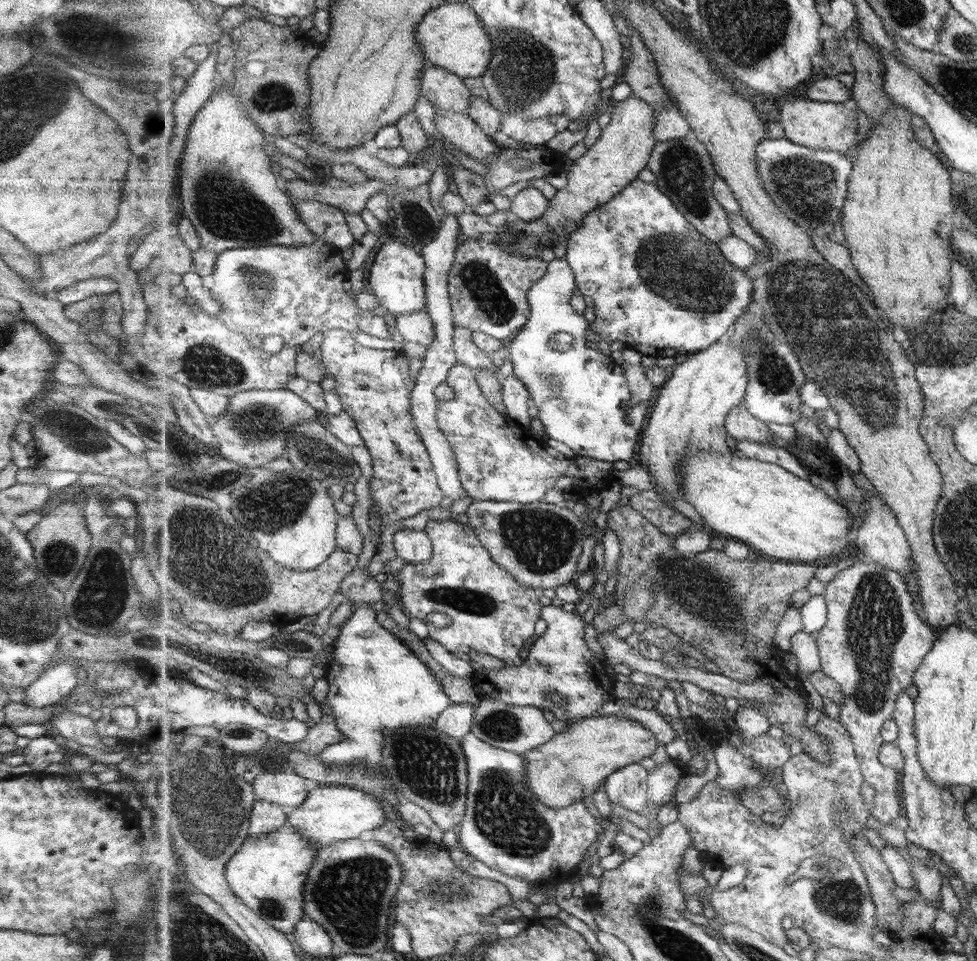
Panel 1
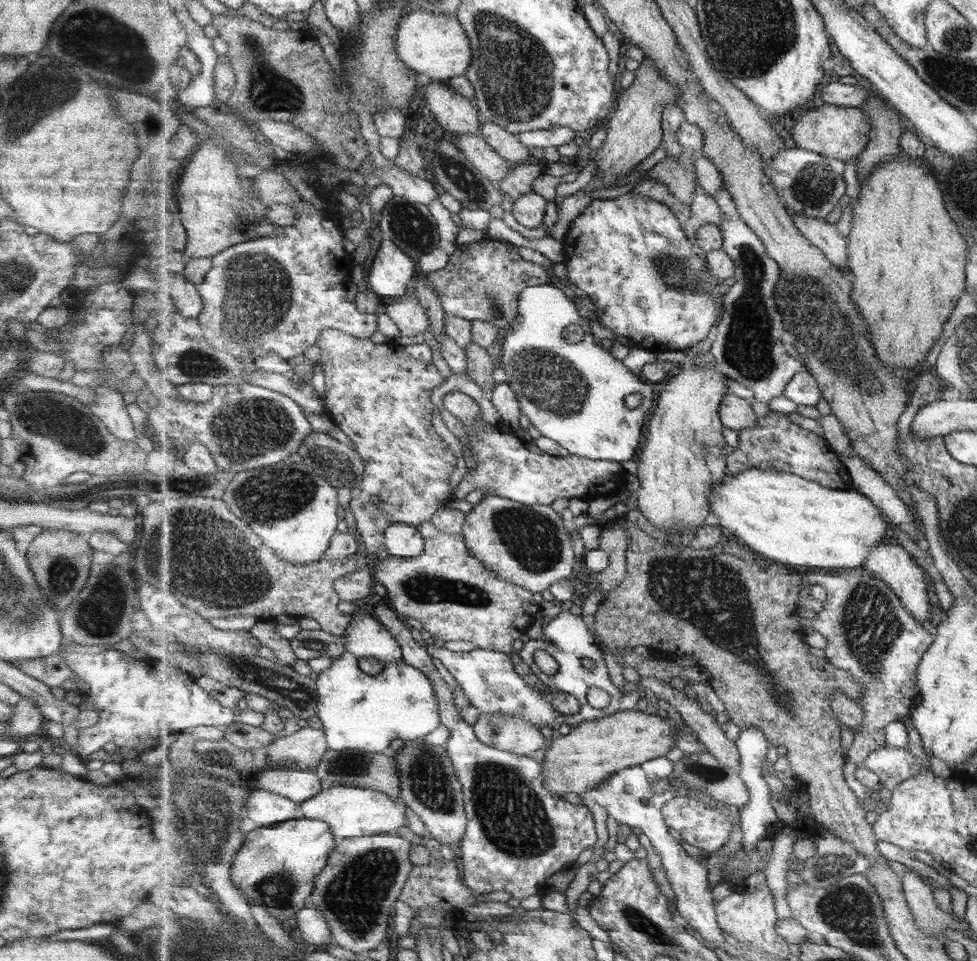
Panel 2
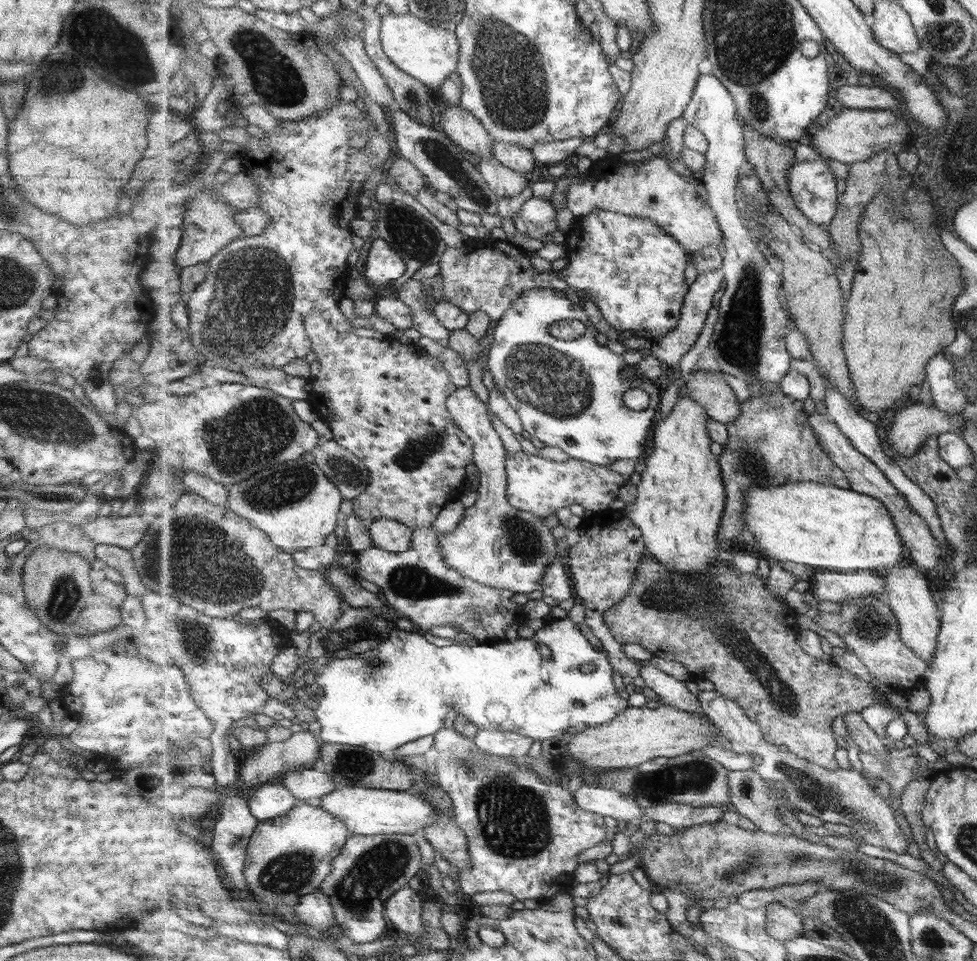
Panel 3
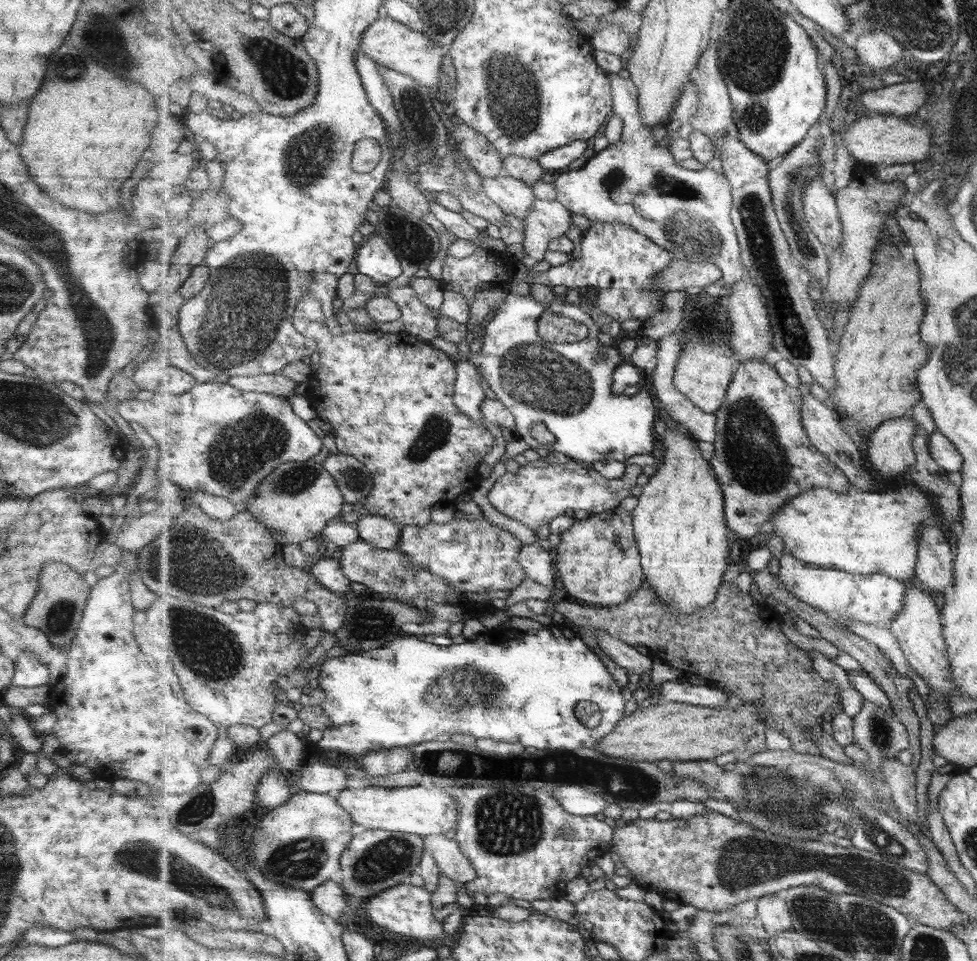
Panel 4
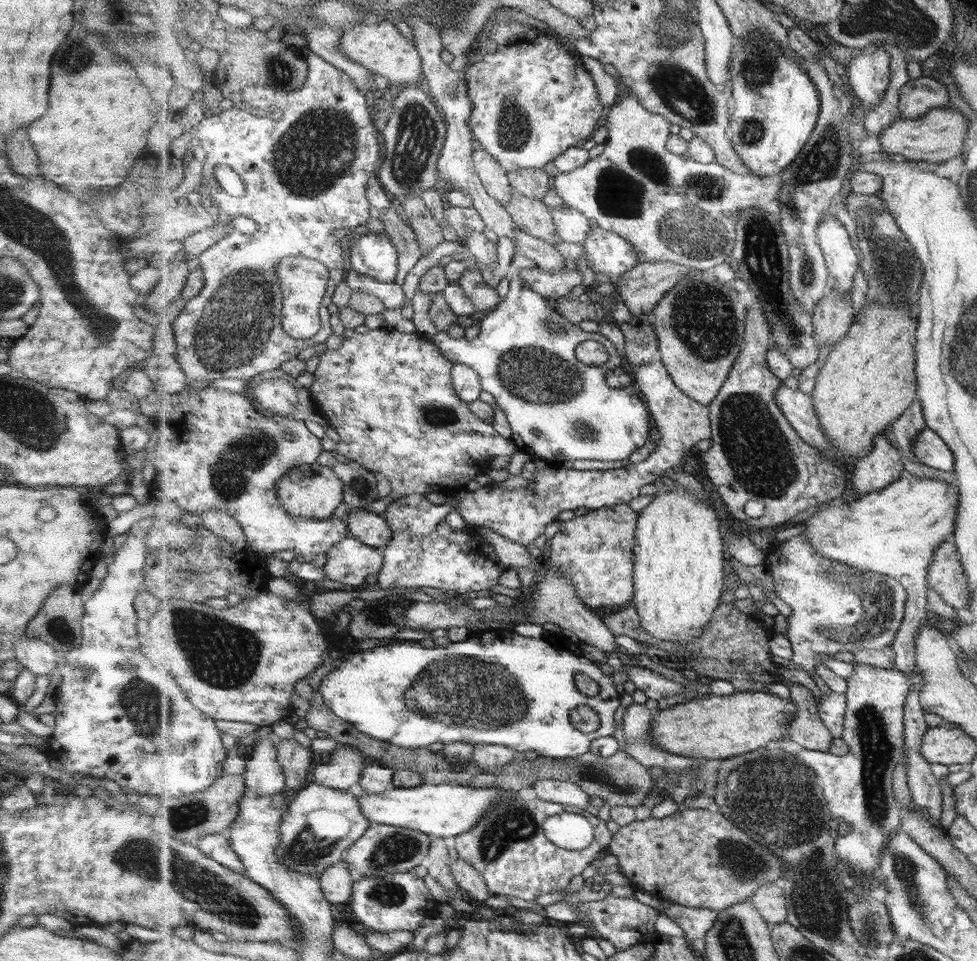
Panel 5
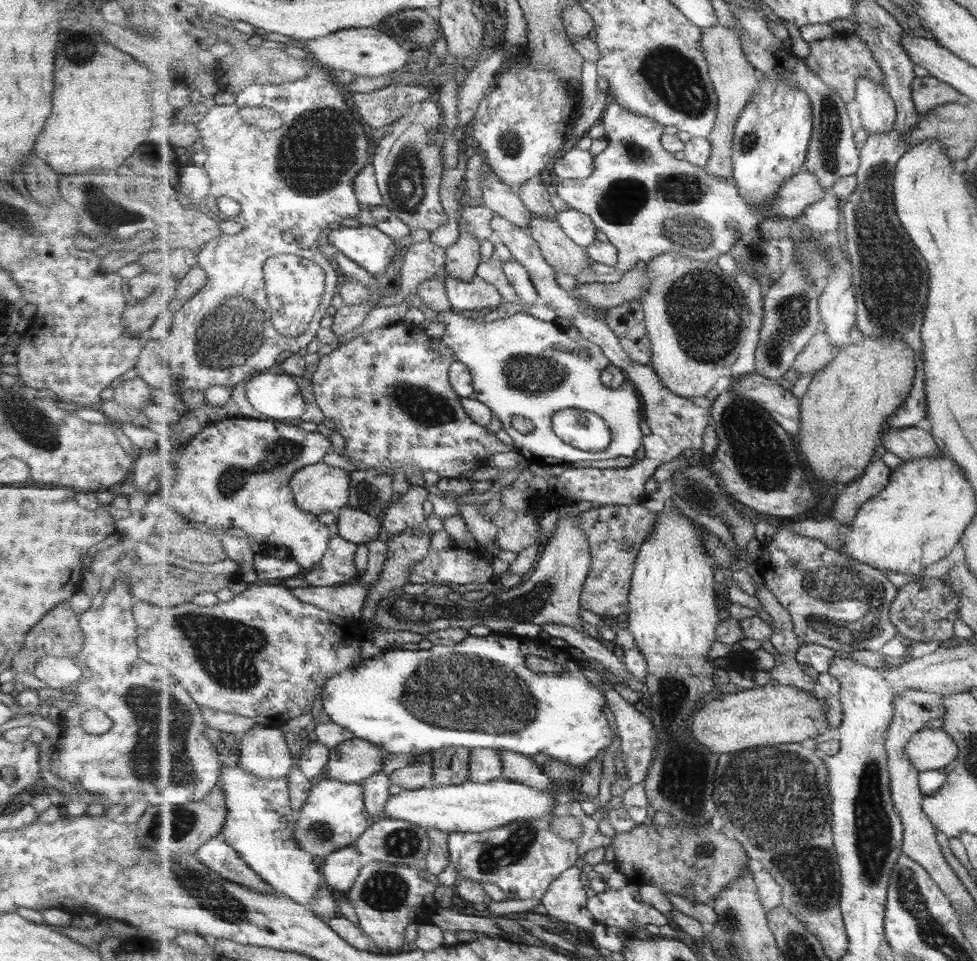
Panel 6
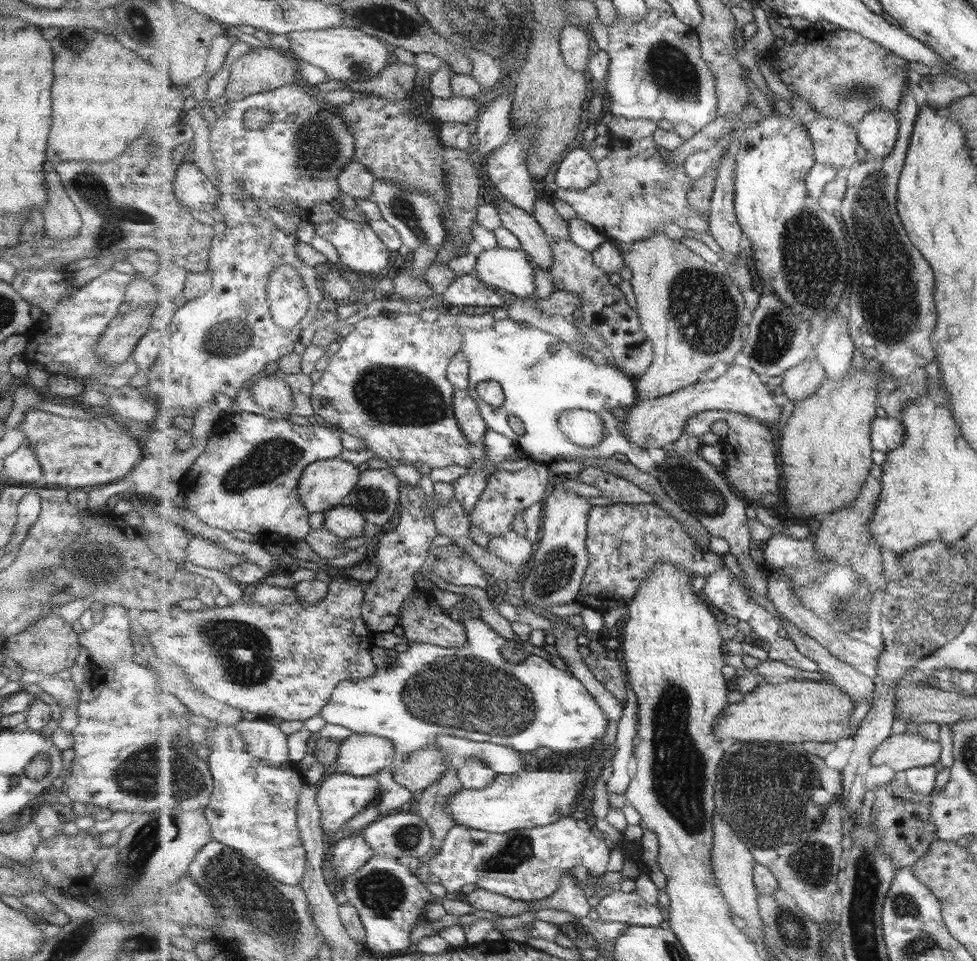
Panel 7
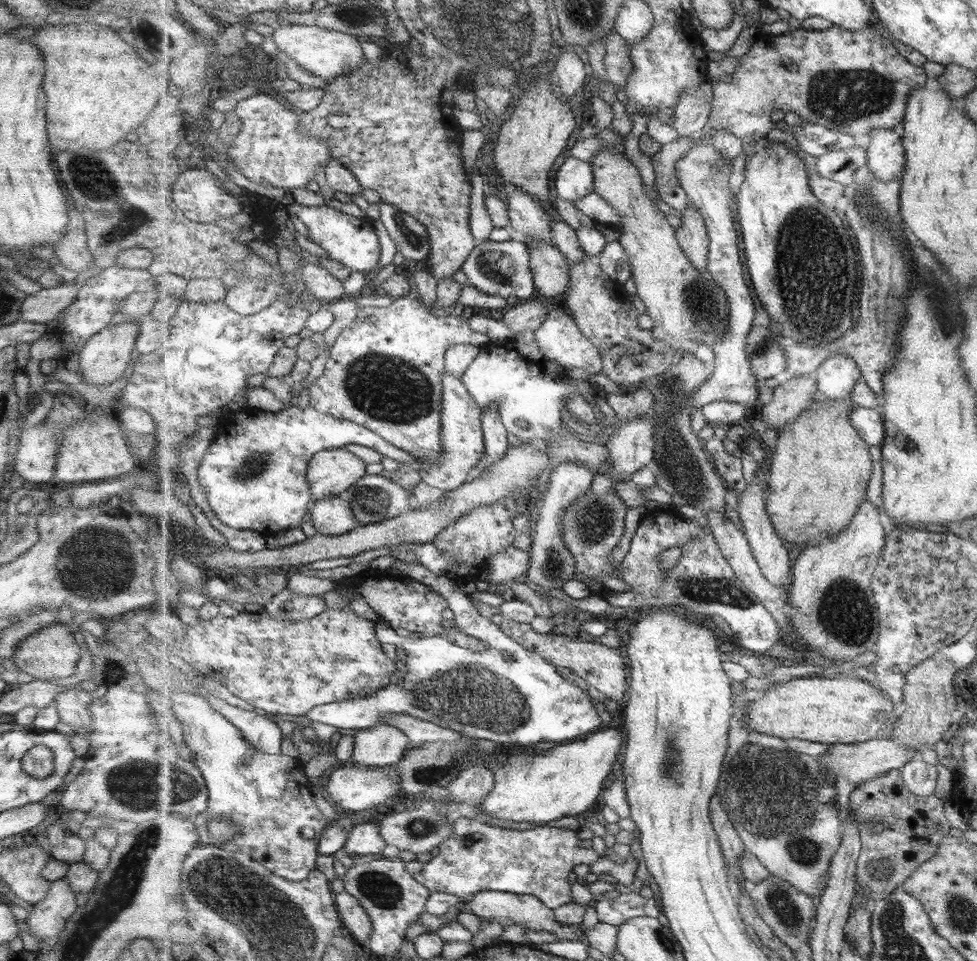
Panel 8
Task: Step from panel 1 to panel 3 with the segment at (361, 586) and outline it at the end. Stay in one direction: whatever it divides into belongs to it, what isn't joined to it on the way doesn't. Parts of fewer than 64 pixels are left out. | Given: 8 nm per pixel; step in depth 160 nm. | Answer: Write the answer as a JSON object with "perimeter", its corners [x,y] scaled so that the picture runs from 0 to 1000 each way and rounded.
{"perimeter":[[[319,325],[312,333],[309,333],[310,339],[312,339],[312,345],[318,354],[318,366],[324,371],[324,376],[328,379],[325,388],[319,393],[319,407],[315,414],[315,417],[321,422],[323,428],[328,431],[328,437],[332,438],[338,444],[341,456],[345,461],[353,467],[361,470],[367,478],[372,479],[372,482],[377,486],[379,490],[379,507],[373,513],[367,515],[365,519],[361,519],[362,536],[371,541],[375,547],[382,545],[383,542],[390,541],[390,539],[400,539],[400,541],[406,541],[406,543],[414,544],[421,550],[433,548],[443,548],[443,544],[447,542],[447,536],[451,534],[451,531],[455,530],[455,527],[460,521],[468,521],[474,516],[474,513],[478,510],[477,495],[478,487],[480,483],[485,482],[485,466],[486,460],[463,435],[463,431],[459,426],[459,414],[467,408],[469,405],[464,398],[462,398],[462,391],[460,387],[455,385],[453,377],[450,377],[438,368],[433,362],[426,358],[407,356],[399,351],[394,351],[390,354],[384,352],[374,352],[364,350],[361,347],[350,347],[346,344],[329,326]]]}

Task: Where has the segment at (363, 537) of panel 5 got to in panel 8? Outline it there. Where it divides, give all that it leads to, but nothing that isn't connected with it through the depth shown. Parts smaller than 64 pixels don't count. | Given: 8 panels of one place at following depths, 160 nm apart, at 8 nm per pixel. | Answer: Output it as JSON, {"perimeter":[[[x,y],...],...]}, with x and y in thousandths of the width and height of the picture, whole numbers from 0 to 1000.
{"perimeter":[[[350,517],[324,519],[315,539],[323,555],[339,558],[355,556],[368,546],[359,523]]]}

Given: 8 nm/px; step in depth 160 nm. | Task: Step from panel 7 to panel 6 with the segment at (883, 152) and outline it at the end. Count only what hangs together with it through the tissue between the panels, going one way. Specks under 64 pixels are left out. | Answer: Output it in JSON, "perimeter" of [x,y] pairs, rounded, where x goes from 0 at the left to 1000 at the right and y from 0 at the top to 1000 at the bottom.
{"perimeter":[[[880,81],[876,107],[880,111],[881,131],[888,140],[906,139],[915,134],[919,116],[906,87],[898,87],[890,81]]]}

